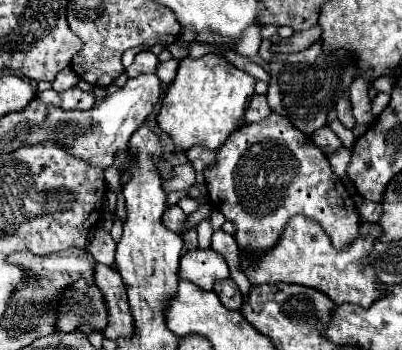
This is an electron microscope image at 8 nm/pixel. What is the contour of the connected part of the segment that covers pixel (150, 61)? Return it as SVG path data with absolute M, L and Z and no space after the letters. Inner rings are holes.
M139 52L135 56L135 62L127 68L127 76L129 78L135 78L139 74L155 72L155 70L157 70L157 56L153 52Z

